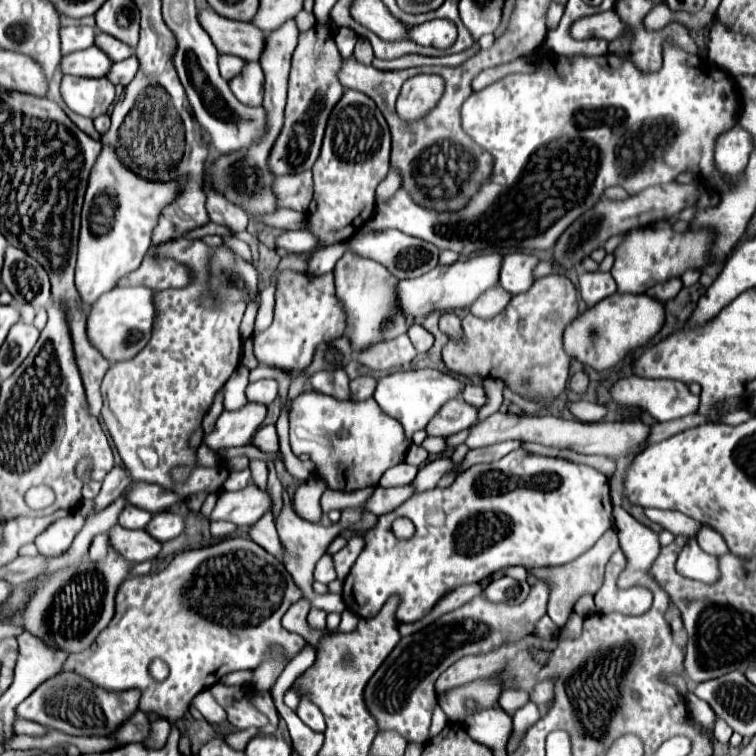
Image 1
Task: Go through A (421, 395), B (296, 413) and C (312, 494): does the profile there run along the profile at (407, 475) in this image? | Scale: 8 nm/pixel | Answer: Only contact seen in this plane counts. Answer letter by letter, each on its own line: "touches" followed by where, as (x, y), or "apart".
A: apart
B: touches (387, 469)
C: apart

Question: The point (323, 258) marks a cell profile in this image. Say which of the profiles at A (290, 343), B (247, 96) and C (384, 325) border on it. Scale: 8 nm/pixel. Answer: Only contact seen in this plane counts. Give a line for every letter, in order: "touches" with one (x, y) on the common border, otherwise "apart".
A: touches (319, 275)
B: apart
C: touches (338, 259)

